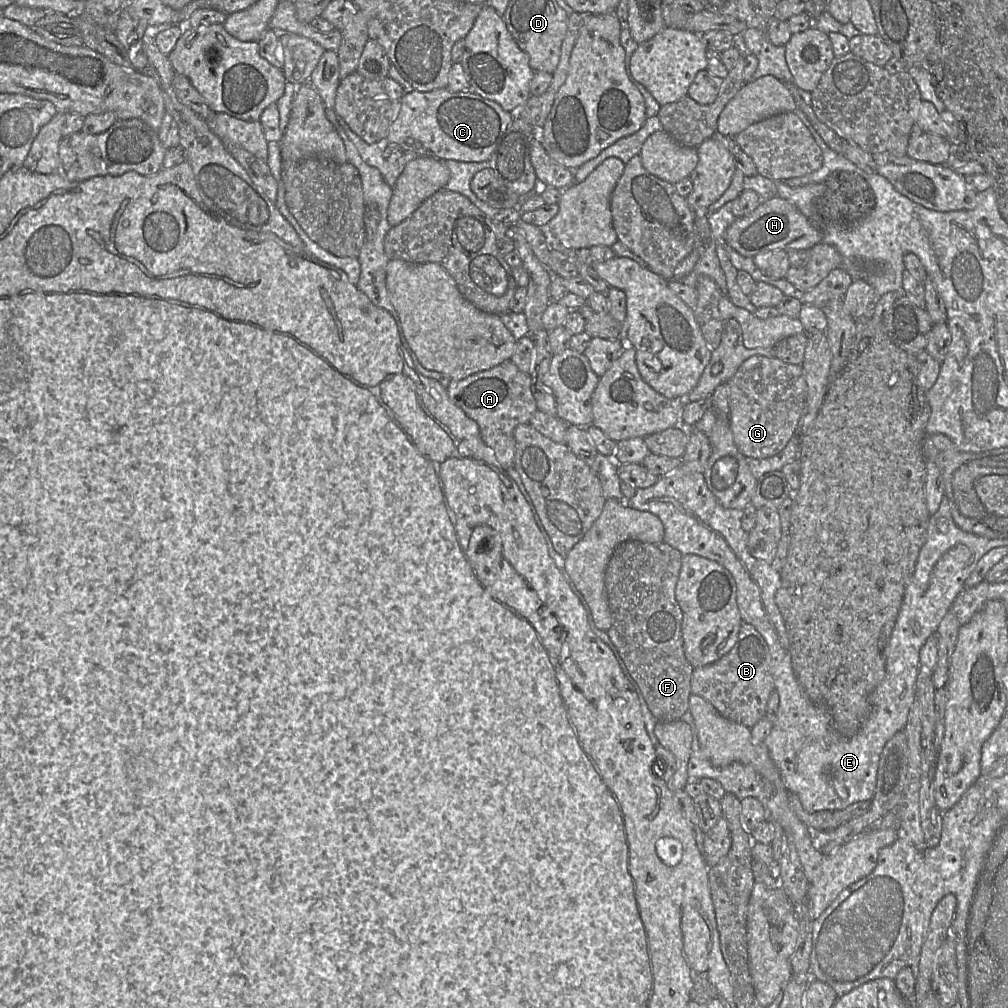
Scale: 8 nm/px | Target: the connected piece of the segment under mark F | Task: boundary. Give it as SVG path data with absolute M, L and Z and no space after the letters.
M629 540L621 543L613 552L606 569L605 582L608 592L609 604L612 613L612 624L607 631L608 637L619 653L620 658L625 664L629 675L636 683L637 692L645 701L648 710L658 721L681 720L681 717L689 710L689 697L691 695L691 678L694 668L688 662L684 653L682 638L682 610L676 600L675 588L679 578L682 565L682 554L667 543L646 543L637 540Z

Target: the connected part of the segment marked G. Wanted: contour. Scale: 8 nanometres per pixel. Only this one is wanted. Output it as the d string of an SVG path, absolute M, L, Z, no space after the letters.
M754 355L741 364L727 384L730 427L739 452L753 459L765 459L781 452L806 410L808 388L802 365Z

